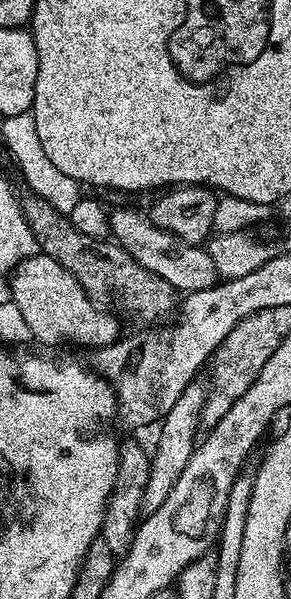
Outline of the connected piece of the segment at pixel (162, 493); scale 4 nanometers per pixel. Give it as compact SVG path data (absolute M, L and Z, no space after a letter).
M199 381L190 383L185 393L177 397L173 409L169 409L169 413L161 420L161 426L158 428L158 431L160 430L159 440L155 443L155 451L150 452L151 468L149 469L149 481L145 484L145 497L141 497L141 509L144 516L157 513L157 509L161 509L161 501L169 497L169 492L173 489L177 477L181 477L185 465L189 465L189 457L196 449L197 436L201 431L199 414L205 405L208 393L208 388L204 384L202 387L201 383Z

